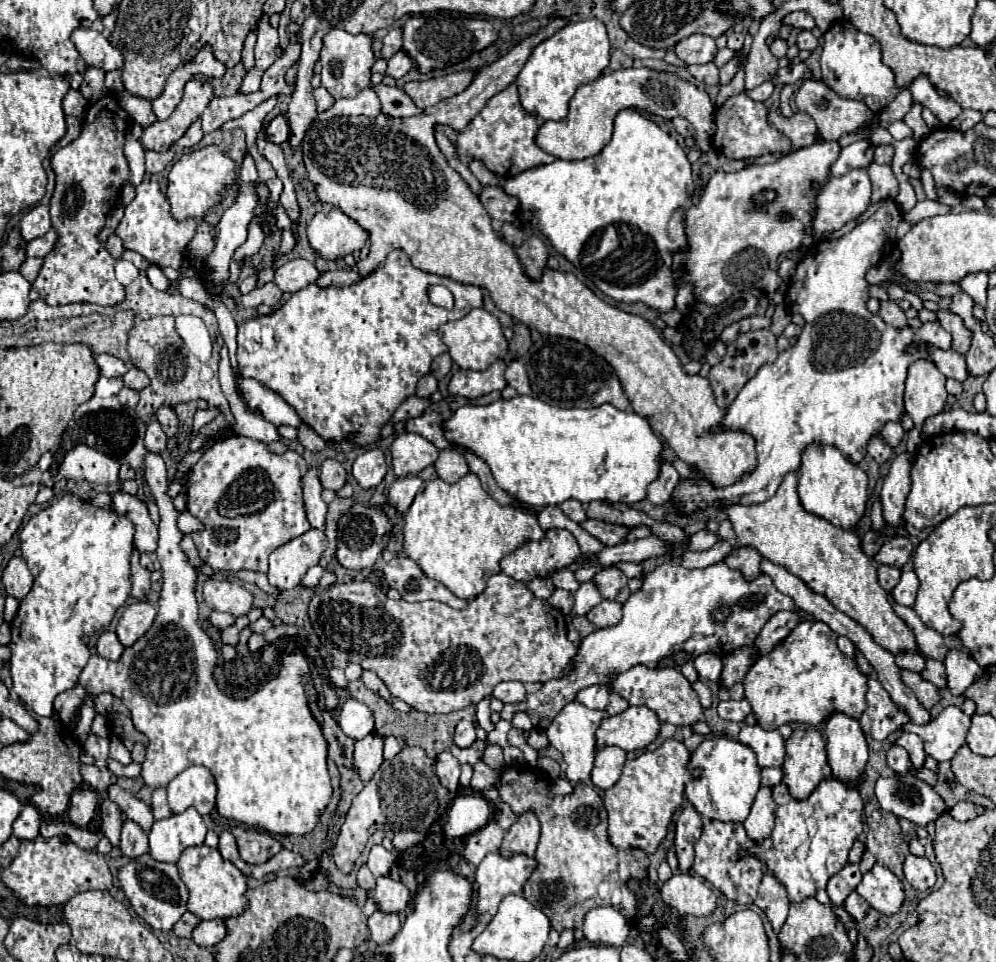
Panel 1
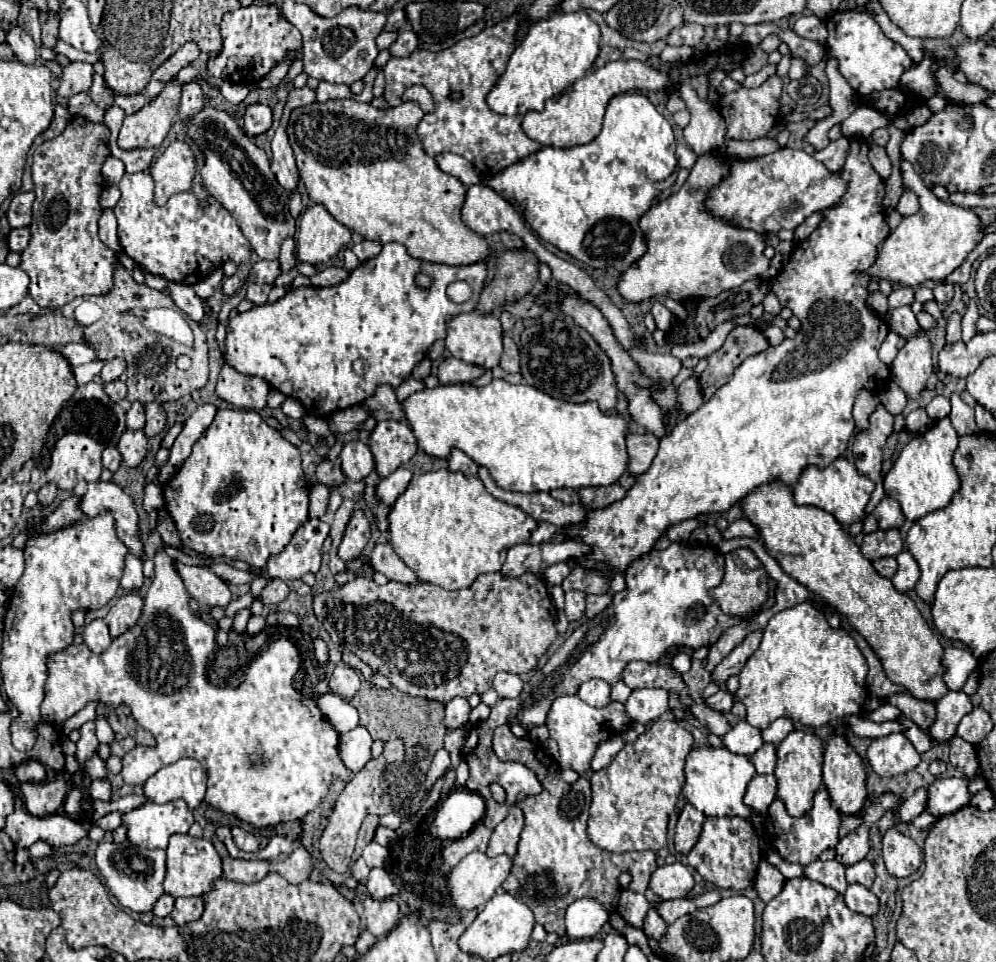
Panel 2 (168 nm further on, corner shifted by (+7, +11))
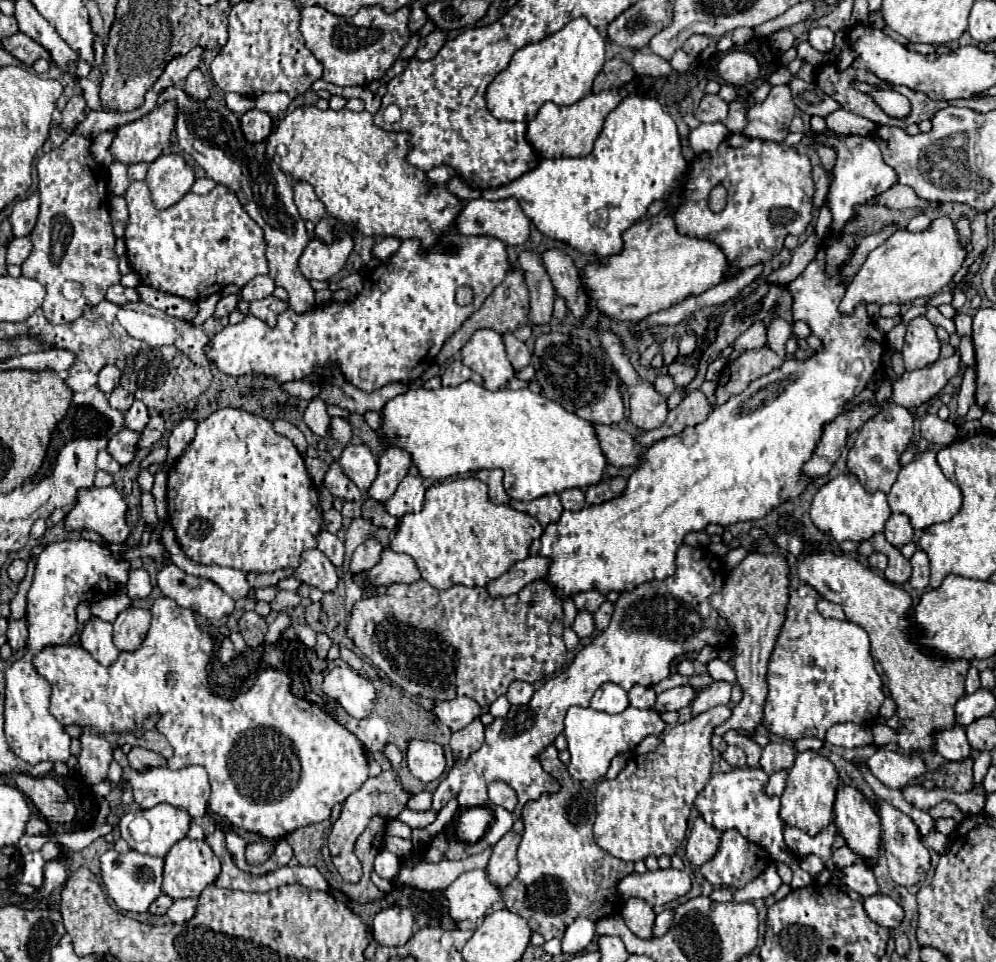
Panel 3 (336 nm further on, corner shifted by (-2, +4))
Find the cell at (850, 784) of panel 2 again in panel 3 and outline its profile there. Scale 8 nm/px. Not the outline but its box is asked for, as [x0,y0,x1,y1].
[834,783,882,863]

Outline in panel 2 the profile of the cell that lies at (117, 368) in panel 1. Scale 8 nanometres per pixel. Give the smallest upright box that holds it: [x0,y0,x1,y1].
[55,342,97,366]

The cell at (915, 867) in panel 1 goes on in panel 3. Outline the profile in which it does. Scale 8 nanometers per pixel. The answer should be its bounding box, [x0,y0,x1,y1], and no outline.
[878,801,930,887]

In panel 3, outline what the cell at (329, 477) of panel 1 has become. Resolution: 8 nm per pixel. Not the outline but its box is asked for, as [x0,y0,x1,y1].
[324,461,362,501]

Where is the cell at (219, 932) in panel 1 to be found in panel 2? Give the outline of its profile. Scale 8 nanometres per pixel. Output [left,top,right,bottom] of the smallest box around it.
[171,896,203,926]

